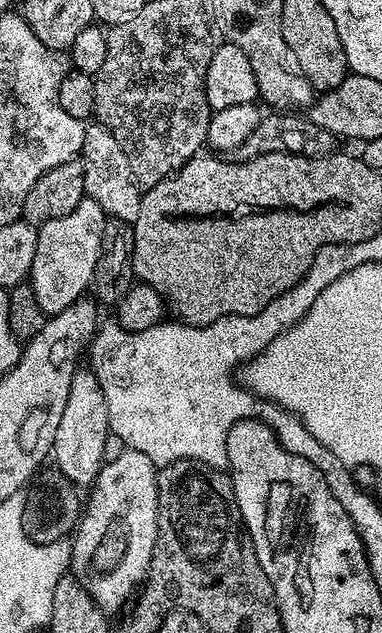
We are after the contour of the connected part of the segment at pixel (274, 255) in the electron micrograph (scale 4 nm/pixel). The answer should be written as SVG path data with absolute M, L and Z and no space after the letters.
M143 194L141 200L141 212L137 212L137 220L133 223L135 235L133 236L133 256L131 257L131 269L134 277L139 280L149 280L149 285L158 292L163 298L163 305L171 314L180 313L185 324L191 326L208 326L217 320L221 320L225 316L229 316L230 311L239 311L239 313L248 313L248 311L259 310L275 291L291 285L295 278L302 274L307 264L311 261L311 254L315 251L315 246L322 247L317 244L317 228L311 228L311 222L307 216L301 216L303 220L279 220L277 226L269 226L265 222L257 222L257 220L247 220L243 216L243 210L237 208L231 214L227 214L225 210L215 210L215 212L197 212L197 216L191 216L189 220L169 220L161 214L153 214L153 204L149 204L148 194Z

